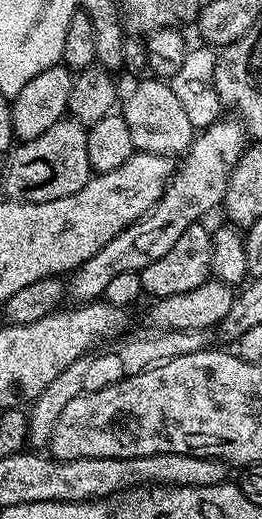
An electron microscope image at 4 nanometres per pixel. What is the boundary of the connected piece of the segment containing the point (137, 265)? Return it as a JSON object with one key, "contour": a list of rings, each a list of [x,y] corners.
{"contour":[[[220,118],[212,127],[196,134],[182,156],[183,164],[174,168],[163,196],[135,223],[117,233],[117,237],[113,237],[105,249],[97,249],[89,261],[85,261],[73,272],[71,283],[69,279],[69,295],[75,298],[72,300],[76,304],[96,302],[105,293],[109,281],[113,281],[113,277],[120,273],[145,270],[153,261],[157,261],[157,257],[169,253],[169,248],[176,243],[177,237],[181,237],[181,233],[185,233],[185,229],[189,229],[189,225],[206,220],[206,215],[222,204],[229,177],[243,156],[245,146],[243,125],[238,118],[230,118]]]}

